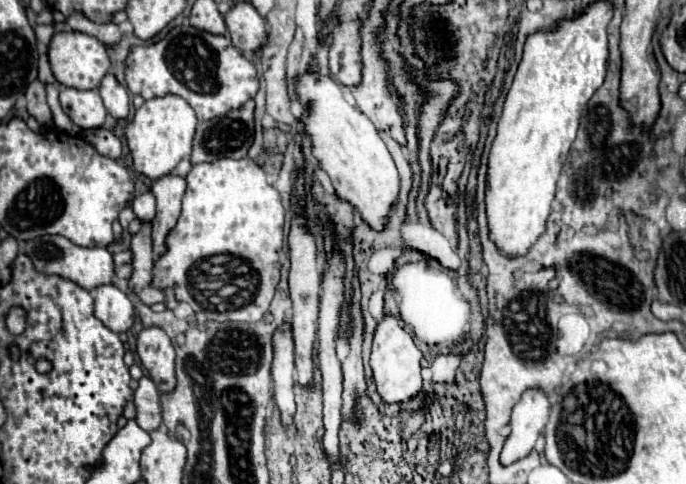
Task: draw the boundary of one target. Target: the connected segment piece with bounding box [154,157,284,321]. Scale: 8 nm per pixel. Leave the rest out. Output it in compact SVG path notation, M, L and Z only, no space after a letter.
M250 157L198 163L186 175L182 213L180 221L168 235L168 251L154 261L154 287L174 287L176 299L190 303L192 309L200 313L202 307L188 289L188 271L204 257L232 253L250 263L260 277L260 285L254 299L242 307L228 309L228 313L224 313L224 321L260 321L268 311L274 289L280 281L276 261L284 239L282 229L284 207L280 195L272 185L268 185L266 173Z

